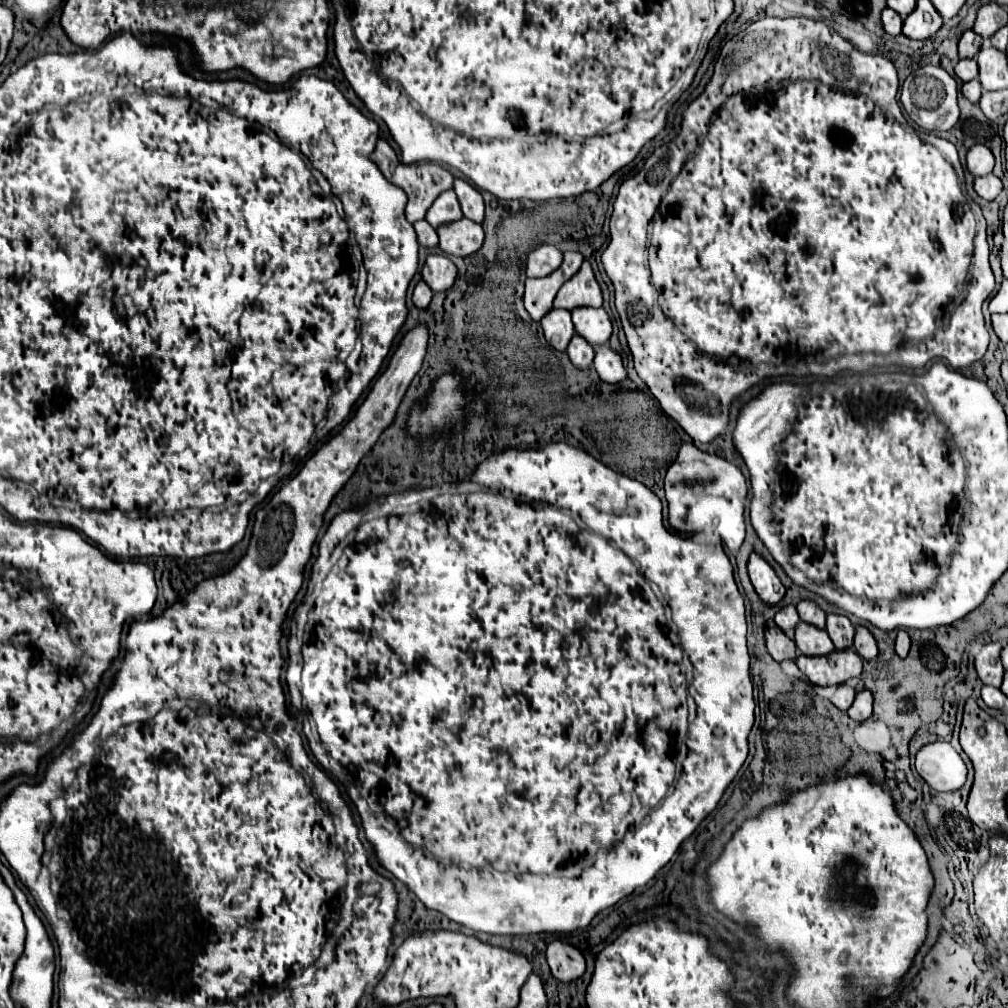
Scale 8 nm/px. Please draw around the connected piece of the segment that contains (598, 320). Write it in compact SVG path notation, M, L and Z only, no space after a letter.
M579 307L571 311L575 331L585 337L593 347L603 345L611 337L611 319L603 307Z

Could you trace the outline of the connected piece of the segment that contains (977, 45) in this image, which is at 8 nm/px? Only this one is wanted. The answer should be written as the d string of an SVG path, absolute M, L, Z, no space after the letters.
M965 31L963 37L959 39L959 57L965 59L965 57L975 57L981 49L981 43L983 43L983 37L979 37L975 31Z

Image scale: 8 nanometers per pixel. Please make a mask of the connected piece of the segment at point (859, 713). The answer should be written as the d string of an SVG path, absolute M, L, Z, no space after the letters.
M861 689L847 713L855 721L863 721L863 719L871 717L871 705L873 705L873 693L867 689Z

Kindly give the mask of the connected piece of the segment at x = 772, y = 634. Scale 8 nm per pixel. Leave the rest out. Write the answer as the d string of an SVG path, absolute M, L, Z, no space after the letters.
M769 619L767 625L765 625L765 643L767 643L769 655L771 655L775 661L795 659L795 657L797 657L795 641L793 641L783 629L779 629L779 625L775 625L773 619Z

